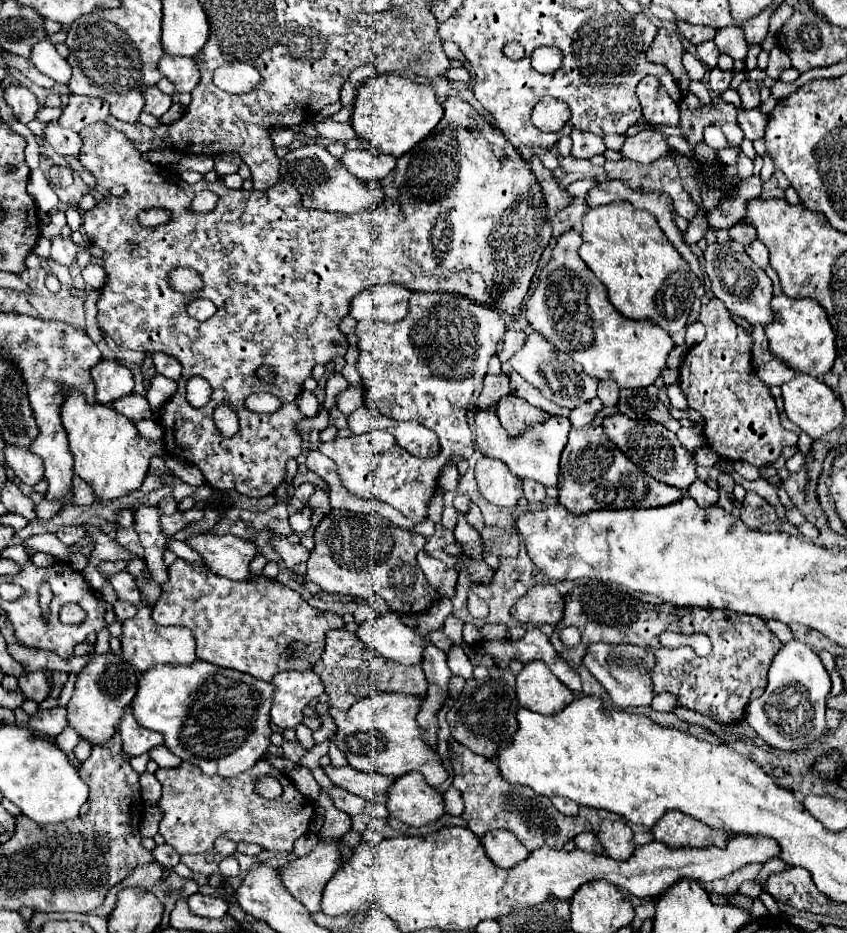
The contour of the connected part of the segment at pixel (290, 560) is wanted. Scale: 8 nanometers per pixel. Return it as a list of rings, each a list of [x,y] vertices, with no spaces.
[[[272,534],[272,542],[270,542],[270,544],[272,544],[272,548],[280,554],[280,558],[284,560],[286,568],[290,570],[290,574],[304,584],[304,578],[298,576],[294,570],[296,570],[298,564],[302,564],[302,562],[308,560],[310,552],[308,552],[302,544],[292,544],[292,542],[290,542],[286,536],[282,536],[282,534]]]

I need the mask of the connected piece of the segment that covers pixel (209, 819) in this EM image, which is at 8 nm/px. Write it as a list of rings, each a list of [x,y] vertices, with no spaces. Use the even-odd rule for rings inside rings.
[[[266,758],[250,768],[250,772],[234,778],[206,776],[190,762],[182,762],[178,768],[158,768],[154,776],[162,784],[162,798],[158,802],[158,808],[162,810],[160,834],[168,846],[178,850],[178,854],[210,852],[214,840],[220,836],[234,840],[236,844],[258,844],[270,852],[292,852],[294,842],[308,832],[316,812],[314,802],[304,798],[290,778],[278,772]],[[260,776],[276,778],[282,784],[282,796],[270,800],[256,794],[254,786]]]

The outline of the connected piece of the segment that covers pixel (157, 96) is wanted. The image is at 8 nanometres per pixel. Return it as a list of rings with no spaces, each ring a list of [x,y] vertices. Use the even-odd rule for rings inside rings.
[[[148,88],[144,92],[144,112],[160,118],[172,104],[172,98],[162,94],[158,88]]]

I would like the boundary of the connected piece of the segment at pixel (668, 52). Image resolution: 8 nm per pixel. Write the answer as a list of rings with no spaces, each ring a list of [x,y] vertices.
[[[660,28],[654,42],[650,44],[650,50],[646,52],[646,56],[656,56],[656,60],[652,58],[652,62],[658,62],[658,64],[664,64],[672,76],[676,78],[678,86],[682,88],[682,92],[688,90],[688,72],[684,70],[682,66],[682,54],[684,54],[684,48],[680,44],[680,36],[678,32],[672,32],[668,28]]]

